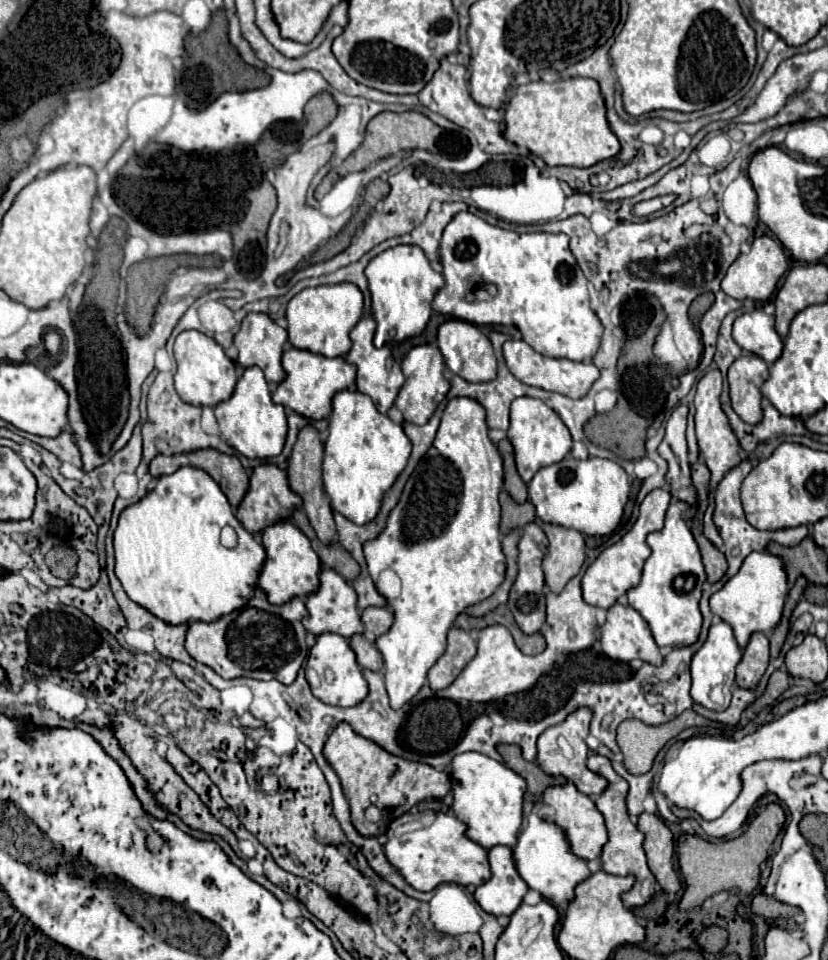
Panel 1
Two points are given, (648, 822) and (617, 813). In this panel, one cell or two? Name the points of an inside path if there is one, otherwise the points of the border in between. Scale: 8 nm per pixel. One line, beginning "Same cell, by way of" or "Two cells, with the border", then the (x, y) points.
Two cells, with the border (635, 821), (637, 827), (639, 828), (639, 831), (645, 834), (645, 842), (643, 843), (643, 849), (645, 849), (649, 869), (652, 871), (653, 879)

